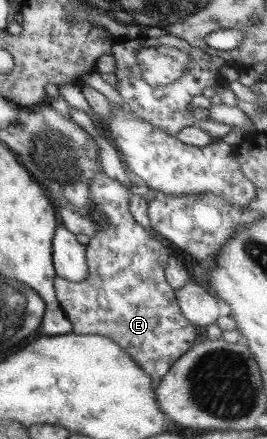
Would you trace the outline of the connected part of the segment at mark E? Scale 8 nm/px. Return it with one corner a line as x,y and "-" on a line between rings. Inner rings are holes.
99,168
95,177
90,180
89,193
90,203
94,203
94,211
102,211
102,215
109,220
106,227
98,227
98,231
85,245
84,255
88,267
86,279
82,283
72,283
62,277
54,278
56,301
71,324
72,334
102,335
112,339
151,379
150,385
156,389
170,366
193,346
196,339
194,327
182,317
173,290
165,281
164,270
168,251
158,239
150,237
148,232
132,219
127,210
130,192
126,190
126,186
108,178

